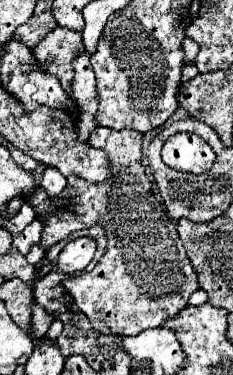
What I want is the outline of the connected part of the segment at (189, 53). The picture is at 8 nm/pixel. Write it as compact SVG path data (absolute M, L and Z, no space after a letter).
M185 38L183 42L181 42L181 50L183 50L183 54L185 54L185 64L191 64L193 60L195 60L195 56L197 56L197 44L191 40L191 38Z

